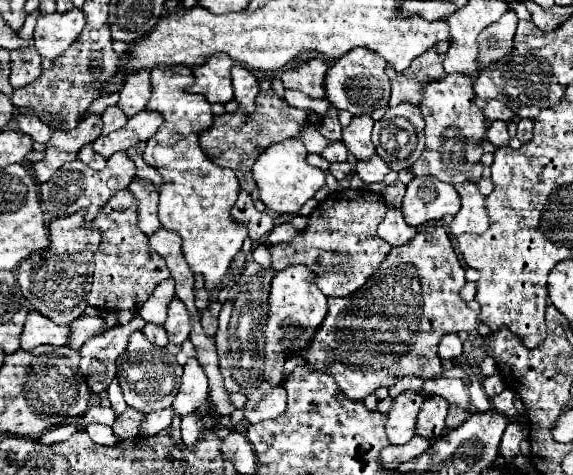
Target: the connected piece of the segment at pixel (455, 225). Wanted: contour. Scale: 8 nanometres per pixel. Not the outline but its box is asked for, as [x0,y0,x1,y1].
[448,180,488,236]

